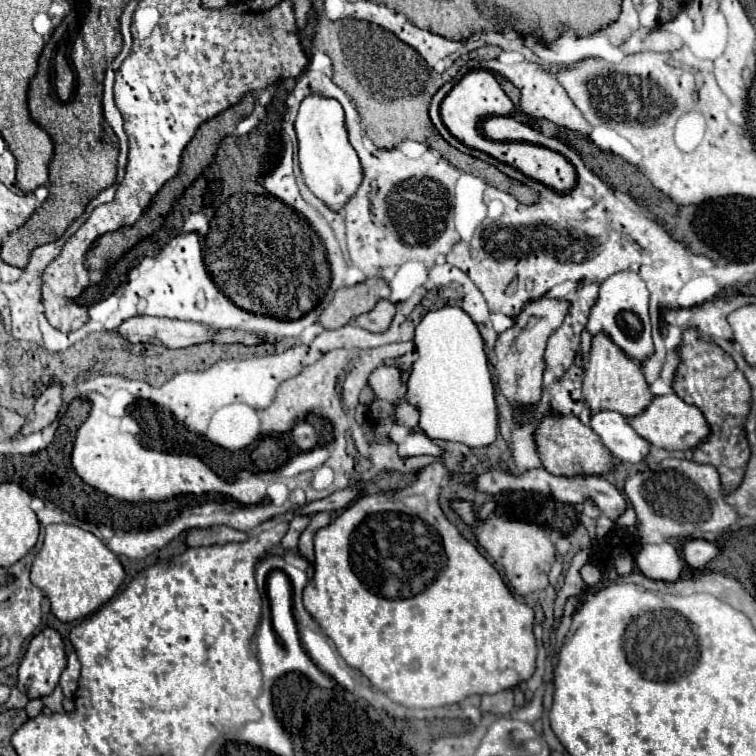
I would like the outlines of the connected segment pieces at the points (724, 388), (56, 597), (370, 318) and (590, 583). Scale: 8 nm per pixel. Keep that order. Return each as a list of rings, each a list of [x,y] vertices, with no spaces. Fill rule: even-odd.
[[[697,328],[683,330],[677,354],[681,362],[675,370],[673,392],[681,400],[697,406],[703,412],[711,430],[709,436],[693,448],[693,460],[713,464],[721,474],[723,494],[731,494],[743,482],[745,466],[751,456],[749,442],[745,436],[745,420],[751,402],[749,382],[745,380],[743,372],[737,368],[735,360],[723,348],[719,348],[713,342],[701,340]]]
[[[49,524],[41,552],[33,560],[31,582],[51,600],[51,612],[61,622],[73,622],[105,604],[123,582],[123,566],[107,544],[73,524]]]
[[[379,300],[371,312],[365,312],[355,318],[355,324],[369,330],[369,332],[385,332],[395,316],[397,308],[391,300]]]
[[[585,564],[585,566],[581,568],[581,578],[583,578],[583,582],[587,584],[587,588],[593,588],[593,586],[599,584],[601,572],[599,572],[593,564]]]

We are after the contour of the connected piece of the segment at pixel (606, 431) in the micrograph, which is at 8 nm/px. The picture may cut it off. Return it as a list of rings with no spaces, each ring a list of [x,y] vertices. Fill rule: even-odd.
[[[597,410],[591,414],[589,426],[601,438],[603,446],[621,462],[641,462],[649,452],[649,442],[641,438],[619,412]]]

